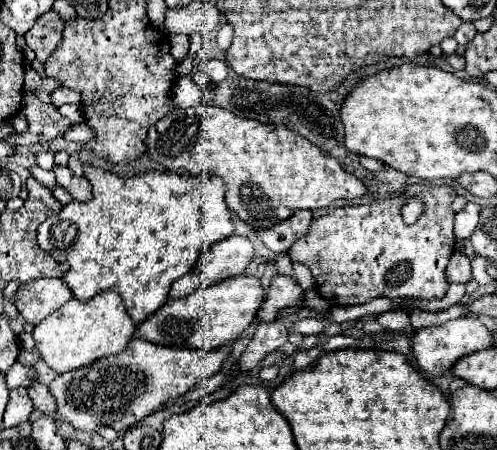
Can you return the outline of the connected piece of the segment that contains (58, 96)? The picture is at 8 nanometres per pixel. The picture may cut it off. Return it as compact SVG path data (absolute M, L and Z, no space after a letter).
M60 87L60 89L56 89L56 91L50 93L50 103L52 103L54 107L60 107L60 105L64 105L64 103L80 103L80 93Z

